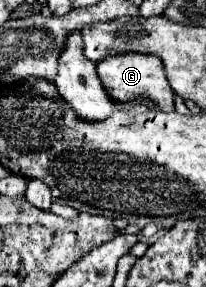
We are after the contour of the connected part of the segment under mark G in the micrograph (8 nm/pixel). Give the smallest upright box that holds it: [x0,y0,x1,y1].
[96,54,174,110]

